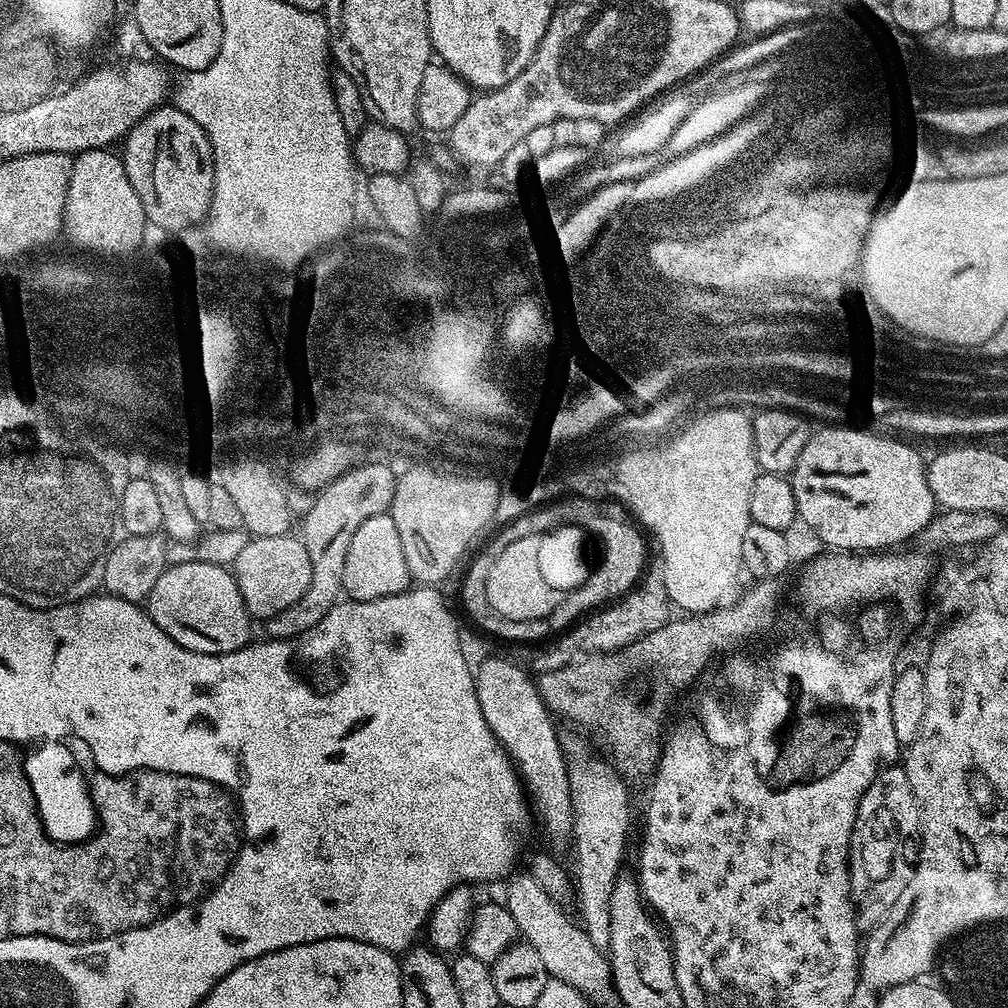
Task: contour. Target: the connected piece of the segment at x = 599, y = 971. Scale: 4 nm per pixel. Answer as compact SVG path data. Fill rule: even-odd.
M527 872L515 873L506 883L505 908L514 917L517 933L534 947L546 965L549 977L566 982L584 996L598 1000L611 991L611 963L590 941L583 927L563 913L563 907L549 898Z

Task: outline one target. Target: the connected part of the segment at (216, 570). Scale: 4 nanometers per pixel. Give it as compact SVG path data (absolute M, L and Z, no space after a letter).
M192 560L166 567L148 594L146 611L178 646L198 654L230 654L253 639L253 617L242 602L236 579L223 564Z

